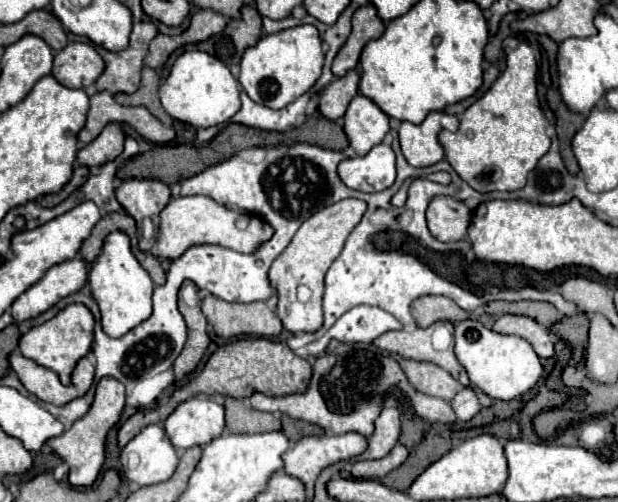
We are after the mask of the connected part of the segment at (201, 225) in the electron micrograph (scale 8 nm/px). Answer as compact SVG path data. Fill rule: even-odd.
M191 195L191 197L173 197L161 211L161 225L159 225L159 239L157 251L163 259L181 257L191 245L199 243L213 243L221 247L229 247L241 253L253 253L263 241L271 239L273 229L263 223L255 215L241 213L237 209L227 209L205 195Z

